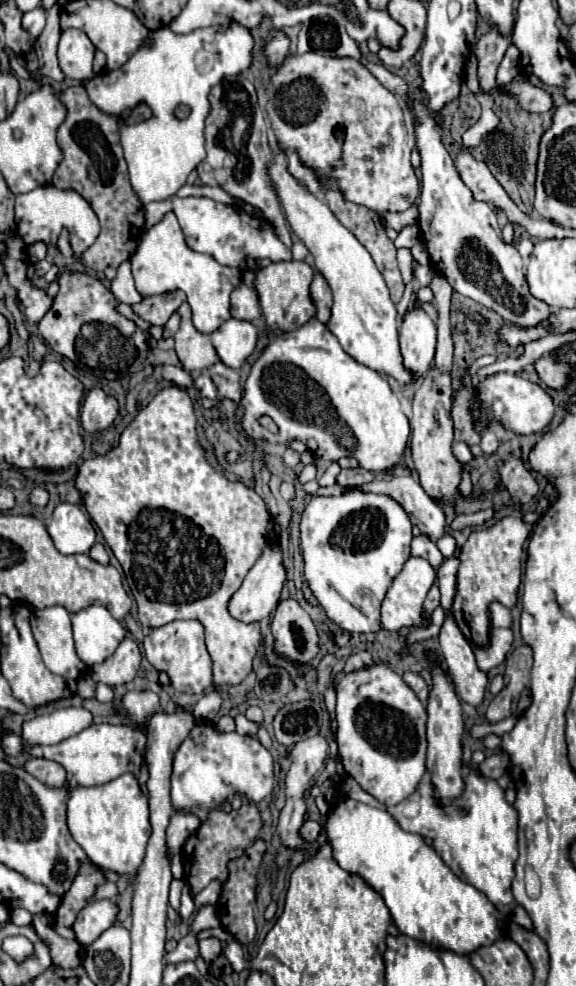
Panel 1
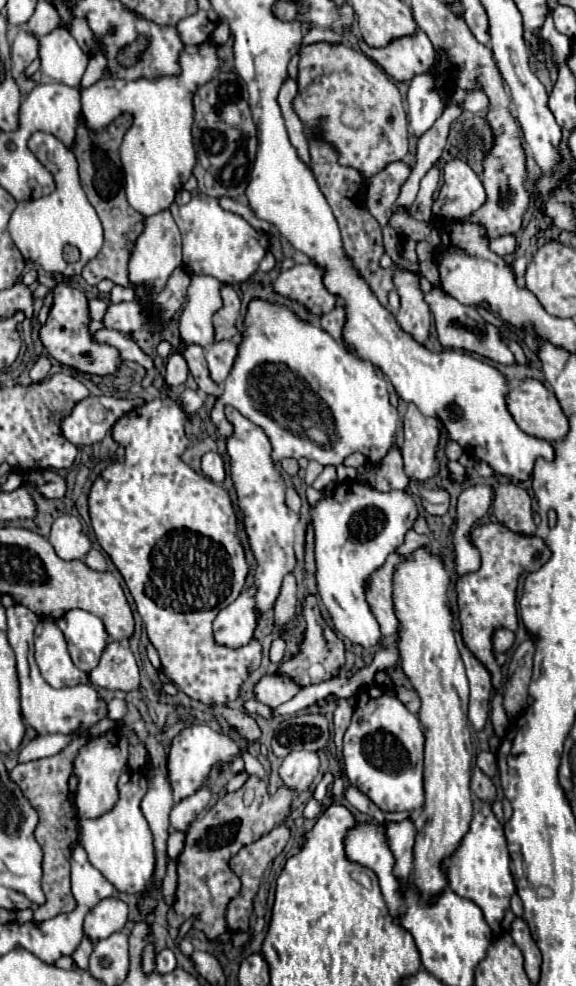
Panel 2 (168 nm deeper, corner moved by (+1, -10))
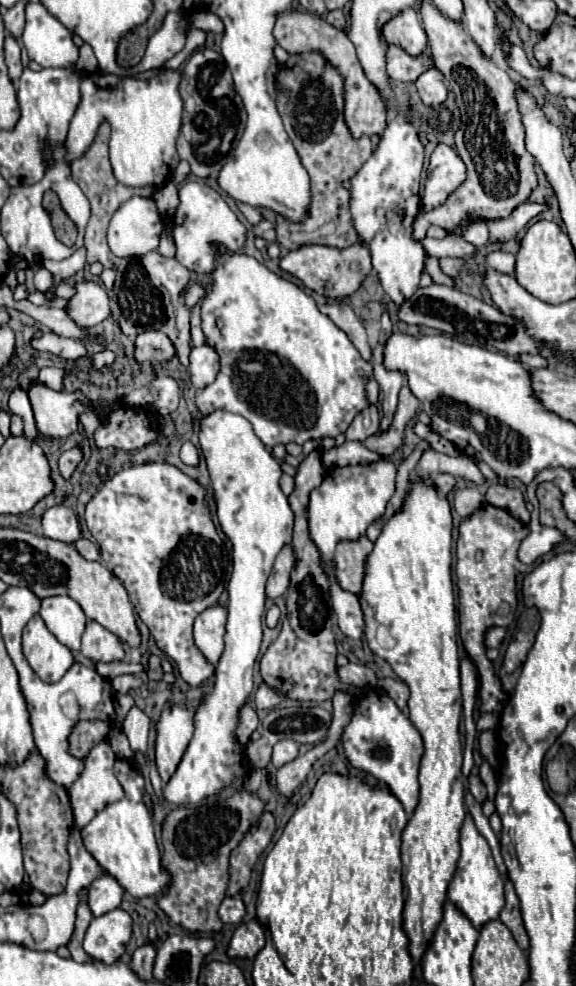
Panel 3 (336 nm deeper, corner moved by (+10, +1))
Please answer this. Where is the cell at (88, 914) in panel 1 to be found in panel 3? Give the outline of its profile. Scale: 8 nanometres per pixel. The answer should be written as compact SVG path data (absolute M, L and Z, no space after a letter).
M102 874L90 884L90 896L88 904L94 916L102 916L114 908L120 906L124 896L124 888L118 884L118 880L110 874Z

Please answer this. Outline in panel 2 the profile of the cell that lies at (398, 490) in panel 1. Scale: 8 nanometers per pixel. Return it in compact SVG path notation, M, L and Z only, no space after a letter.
M393 447L387 453L387 459L383 459L383 463L379 463L379 467L377 467L377 485L375 485L375 489L383 491L383 493L391 491L391 489L405 491L407 483L409 483L409 477L403 471L401 453L399 453L397 447Z

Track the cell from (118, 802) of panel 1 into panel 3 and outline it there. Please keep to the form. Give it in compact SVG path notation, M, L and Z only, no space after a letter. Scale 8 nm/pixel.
M116 760L114 774L124 788L124 798L108 804L102 812L98 812L92 822L82 830L82 840L86 850L96 858L96 862L112 874L126 892L134 898L146 898L162 894L170 886L170 872L162 866L160 850L154 838L154 826L148 814L148 808L142 800L144 796L144 780L132 762Z

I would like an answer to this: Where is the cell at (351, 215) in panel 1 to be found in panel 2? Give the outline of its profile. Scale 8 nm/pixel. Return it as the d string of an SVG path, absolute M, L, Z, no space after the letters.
M309 139L309 151L311 151L311 171L319 183L321 193L325 195L327 203L331 205L331 209L335 213L335 219L339 223L341 237L343 237L343 247L345 247L349 259L361 271L361 275L369 281L379 303L387 305L387 295L395 287L393 285L395 269L381 269L381 265L379 265L379 259L385 253L383 233L381 233L379 223L375 221L375 217L369 213L369 209L365 205L365 183L363 183L361 175L351 167L339 167L337 153L333 151L333 147L319 139Z

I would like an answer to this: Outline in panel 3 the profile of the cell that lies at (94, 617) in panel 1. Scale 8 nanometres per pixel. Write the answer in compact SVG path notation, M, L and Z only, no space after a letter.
M52 596L42 600L40 616L46 628L70 650L80 648L80 638L86 628L86 616L78 602L70 596Z

